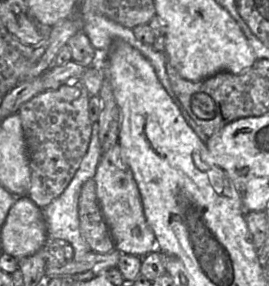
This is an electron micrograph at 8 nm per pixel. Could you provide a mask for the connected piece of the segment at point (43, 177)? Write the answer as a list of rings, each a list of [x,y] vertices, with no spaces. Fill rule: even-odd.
[[[71,81],[34,96],[18,110],[31,171],[28,197],[41,209],[64,192],[88,150],[93,124],[88,112],[89,98],[81,81]]]

